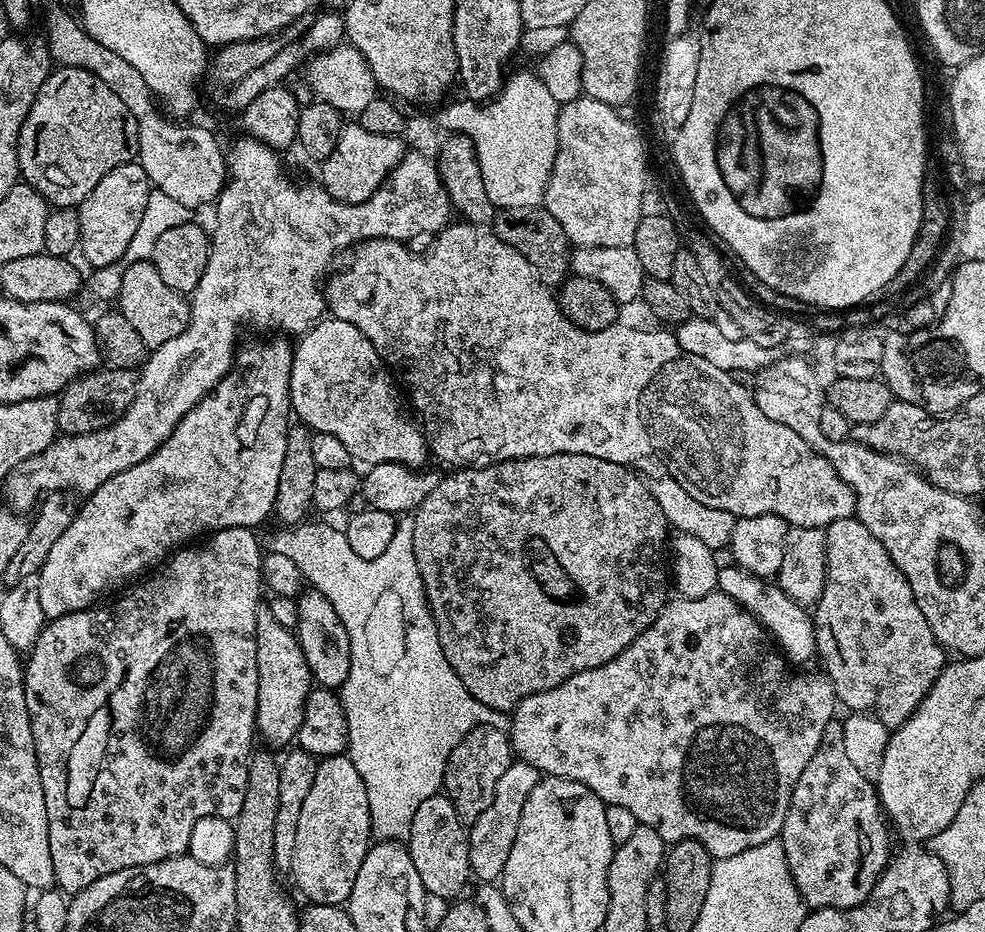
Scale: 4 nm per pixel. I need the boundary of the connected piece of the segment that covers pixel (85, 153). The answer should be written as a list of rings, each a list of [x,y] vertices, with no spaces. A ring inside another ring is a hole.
[[[57,67],[49,73],[46,82],[39,88],[34,98],[34,106],[30,106],[30,114],[26,114],[26,122],[22,122],[22,130],[18,134],[18,162],[23,183],[38,190],[38,194],[42,194],[49,205],[57,209],[76,208],[88,197],[90,190],[94,190],[94,186],[98,186],[98,182],[102,182],[102,178],[110,174],[110,170],[114,170],[114,166],[129,163],[128,140],[130,144],[130,119],[126,106],[122,104],[122,98],[118,98],[105,83],[100,82],[99,78],[89,71],[82,70],[80,67]]]

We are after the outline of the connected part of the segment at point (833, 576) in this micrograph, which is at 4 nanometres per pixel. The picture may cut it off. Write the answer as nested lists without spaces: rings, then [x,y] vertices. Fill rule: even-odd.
[[[855,516],[850,518],[838,518],[838,522],[828,525],[826,529],[826,550],[828,551],[828,581],[820,595],[820,601],[814,606],[814,623],[816,625],[816,656],[821,660],[822,671],[828,677],[828,681],[834,686],[836,699],[841,705],[844,704],[856,714],[867,714],[876,716],[889,730],[895,730],[901,724],[905,724],[909,718],[916,713],[916,707],[926,698],[928,691],[934,686],[940,671],[944,669],[946,663],[946,650],[934,638],[934,630],[930,630],[930,622],[926,622],[922,610],[918,610],[918,602],[910,590],[910,582],[898,570],[882,542],[866,530],[866,526]]]

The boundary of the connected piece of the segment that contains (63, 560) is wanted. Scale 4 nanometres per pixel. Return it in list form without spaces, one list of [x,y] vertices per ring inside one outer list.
[[[264,340],[261,342],[261,344],[250,345],[249,348],[241,347],[234,357],[234,363],[231,370],[229,370],[229,372],[217,382],[216,387],[213,388],[207,396],[204,396],[198,404],[195,404],[194,407],[190,409],[190,411],[188,411],[182,419],[180,419],[176,429],[174,429],[174,431],[172,431],[170,435],[164,439],[162,446],[158,450],[154,450],[154,454],[150,454],[150,458],[146,458],[142,462],[138,462],[138,466],[130,466],[130,470],[122,470],[122,474],[114,474],[114,478],[110,478],[102,486],[98,486],[98,490],[91,493],[91,495],[85,499],[88,501],[86,501],[84,505],[82,503],[79,505],[76,517],[72,519],[70,526],[66,526],[66,530],[62,530],[62,538],[58,538],[58,542],[54,542],[54,546],[50,546],[50,554],[46,554],[46,562],[40,567],[38,573],[38,583],[36,584],[36,588],[38,590],[38,597],[41,599],[41,606],[45,617],[55,618],[57,616],[65,616],[66,614],[77,612],[83,608],[93,607],[93,605],[99,601],[96,599],[98,599],[99,596],[107,590],[108,584],[120,584],[123,582],[123,580],[129,579],[128,581],[131,581],[133,578],[139,577],[141,574],[144,574],[139,574],[139,572],[146,571],[151,564],[153,564],[153,566],[159,565],[161,561],[165,559],[165,557],[177,551],[177,549],[179,549],[181,546],[187,545],[189,542],[195,541],[197,538],[203,537],[205,534],[211,534],[213,532],[217,532],[218,530],[222,530],[223,528],[255,529],[257,527],[256,524],[262,523],[268,515],[270,517],[273,515],[276,506],[276,495],[278,494],[278,478],[282,474],[282,462],[286,458],[286,446],[288,445],[288,429],[290,427],[288,416],[290,417],[290,401],[292,398],[292,395],[290,394],[290,370],[292,369],[293,351],[293,345],[291,343],[287,344],[287,342],[284,340]]]

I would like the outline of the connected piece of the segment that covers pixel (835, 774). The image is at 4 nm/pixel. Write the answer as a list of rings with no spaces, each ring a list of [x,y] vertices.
[[[833,718],[826,730],[822,730],[822,742],[818,742],[814,758],[806,762],[806,770],[802,770],[794,786],[794,794],[790,798],[790,806],[778,837],[786,854],[788,869],[805,905],[815,910],[853,908],[865,904],[894,852],[888,830],[890,832],[890,824],[882,811],[877,785],[852,764],[846,751],[844,725],[839,719]]]

